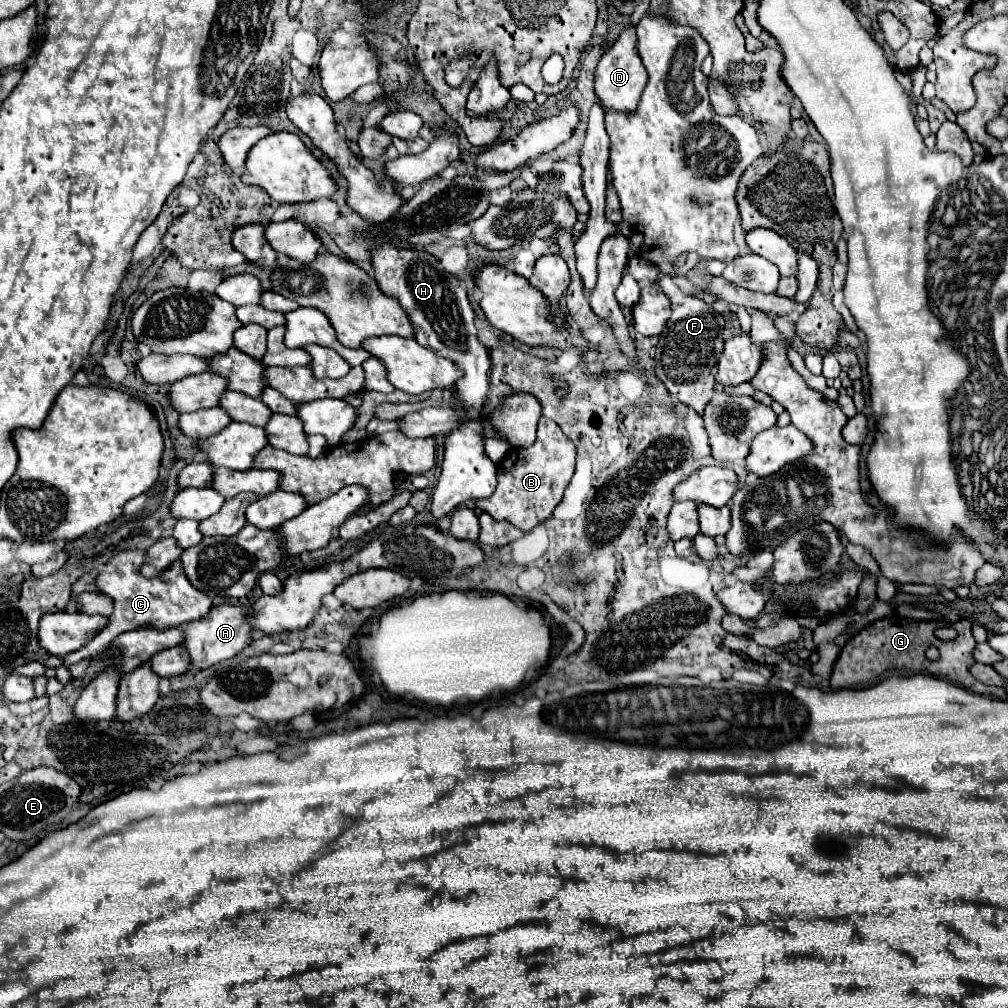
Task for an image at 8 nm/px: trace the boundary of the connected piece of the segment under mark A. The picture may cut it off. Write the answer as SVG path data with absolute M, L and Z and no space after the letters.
M230 604L214 606L212 612L208 614L208 620L188 622L182 628L184 640L180 646L186 648L186 652L190 656L190 670L206 670L206 668L218 664L222 660L234 658L238 652L242 652L244 646L250 644L252 628L244 620L248 610L250 610L250 606L230 606Z

